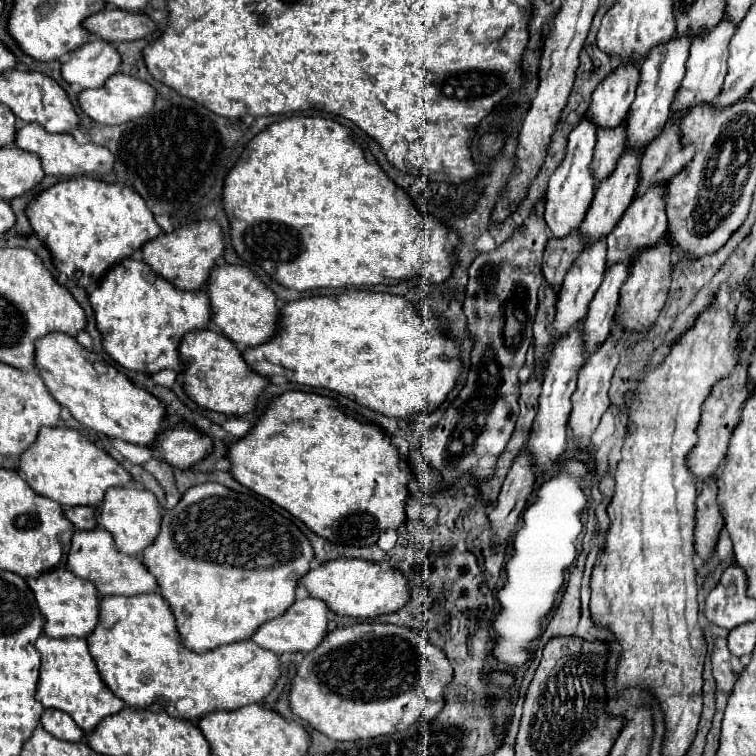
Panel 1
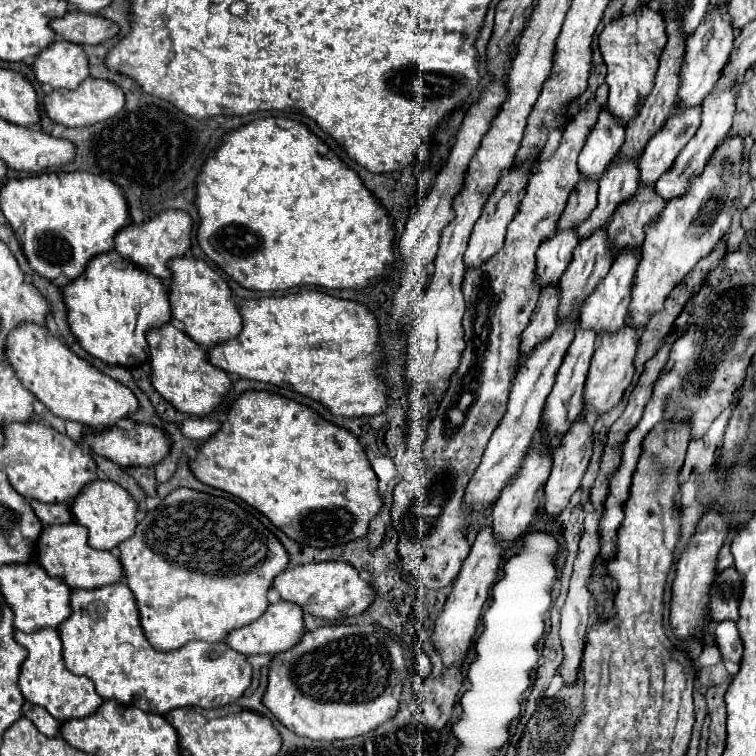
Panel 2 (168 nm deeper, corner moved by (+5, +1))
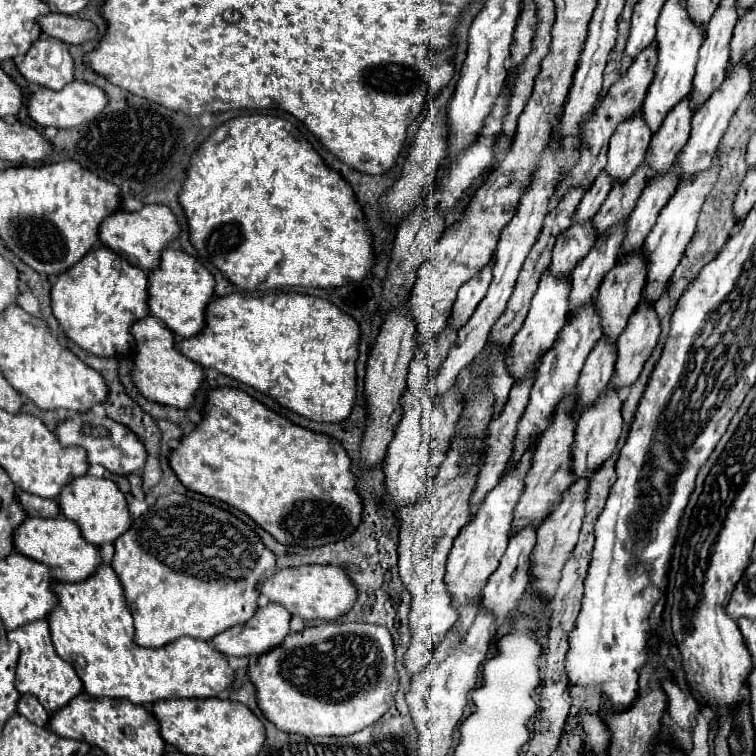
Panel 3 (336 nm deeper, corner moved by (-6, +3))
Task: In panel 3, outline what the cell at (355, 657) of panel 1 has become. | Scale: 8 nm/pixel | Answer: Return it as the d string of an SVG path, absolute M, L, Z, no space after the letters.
M321 624L321 626L311 626L305 628L297 634L289 634L279 648L273 648L267 654L261 654L257 662L247 666L247 676L255 686L255 696L257 696L257 706L263 712L263 716L275 724L275 728L283 732L295 732L301 736L349 736L355 734L371 724L375 724L393 704L395 704L395 692L397 692L397 672L395 672L395 650L393 650L393 638L387 628L377 626L377 624Z

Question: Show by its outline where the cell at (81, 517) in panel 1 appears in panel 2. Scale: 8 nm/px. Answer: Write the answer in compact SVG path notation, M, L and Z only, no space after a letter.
M32 500L30 504L44 526L70 524L72 522L72 514L70 514L70 508L66 504L44 504L38 500Z

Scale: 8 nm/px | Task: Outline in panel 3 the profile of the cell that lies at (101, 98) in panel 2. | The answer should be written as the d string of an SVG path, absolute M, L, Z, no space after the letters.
M71 82L65 84L61 90L49 90L49 88L39 88L37 92L31 92L27 100L27 114L29 118L39 124L39 126L53 126L53 128L75 128L97 114L103 112L107 106L107 96L101 88L87 84L87 82Z

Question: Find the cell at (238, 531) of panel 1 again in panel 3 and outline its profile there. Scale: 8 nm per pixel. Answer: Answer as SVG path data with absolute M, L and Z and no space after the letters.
M167 494L167 496L157 498L157 502L143 516L133 520L131 528L123 536L119 536L119 540L115 540L113 546L115 546L115 554L111 560L111 568L115 570L115 574L119 576L119 580L123 584L123 594L125 594L127 606L131 606L133 626L135 626L135 644L139 644L139 646L163 646L181 636L191 636L197 640L211 640L213 636L217 636L219 632L223 632L231 626L245 624L257 610L257 596L259 596L257 584L275 572L275 554L261 544L259 536L255 536L255 532L247 524L243 524L239 518L235 518L227 510L221 510L213 504L193 500L193 498L187 498L181 494Z

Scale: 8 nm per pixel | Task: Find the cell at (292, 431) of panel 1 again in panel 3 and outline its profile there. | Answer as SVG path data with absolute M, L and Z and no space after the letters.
M213 388L207 392L201 424L181 438L167 460L187 490L241 510L281 544L305 548L331 544L347 538L361 522L361 498L355 488L355 476L349 470L351 460L343 446L325 434L291 424L237 388Z

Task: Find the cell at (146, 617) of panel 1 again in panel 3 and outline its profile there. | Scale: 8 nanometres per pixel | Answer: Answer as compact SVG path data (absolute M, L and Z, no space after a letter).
M101 564L87 580L83 582L53 582L55 596L59 596L59 606L51 610L49 632L51 642L57 654L69 662L77 676L83 682L83 688L91 696L109 696L125 698L133 704L151 706L161 698L213 698L219 692L227 690L233 682L233 670L227 664L227 658L221 656L211 644L195 638L179 638L161 648L143 648L133 642L133 618L125 604L123 586L109 564Z

